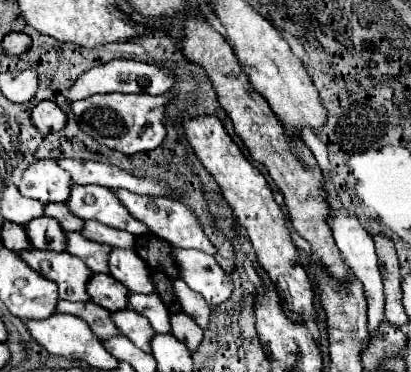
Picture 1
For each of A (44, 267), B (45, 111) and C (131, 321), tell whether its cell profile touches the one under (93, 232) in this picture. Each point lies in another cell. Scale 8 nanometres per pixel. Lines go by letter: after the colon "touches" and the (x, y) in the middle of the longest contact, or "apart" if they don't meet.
A: apart
B: apart
C: apart

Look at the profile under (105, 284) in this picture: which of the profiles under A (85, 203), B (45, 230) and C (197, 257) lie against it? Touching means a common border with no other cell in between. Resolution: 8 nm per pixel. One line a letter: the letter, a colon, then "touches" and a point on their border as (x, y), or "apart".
A: apart
B: apart
C: apart

